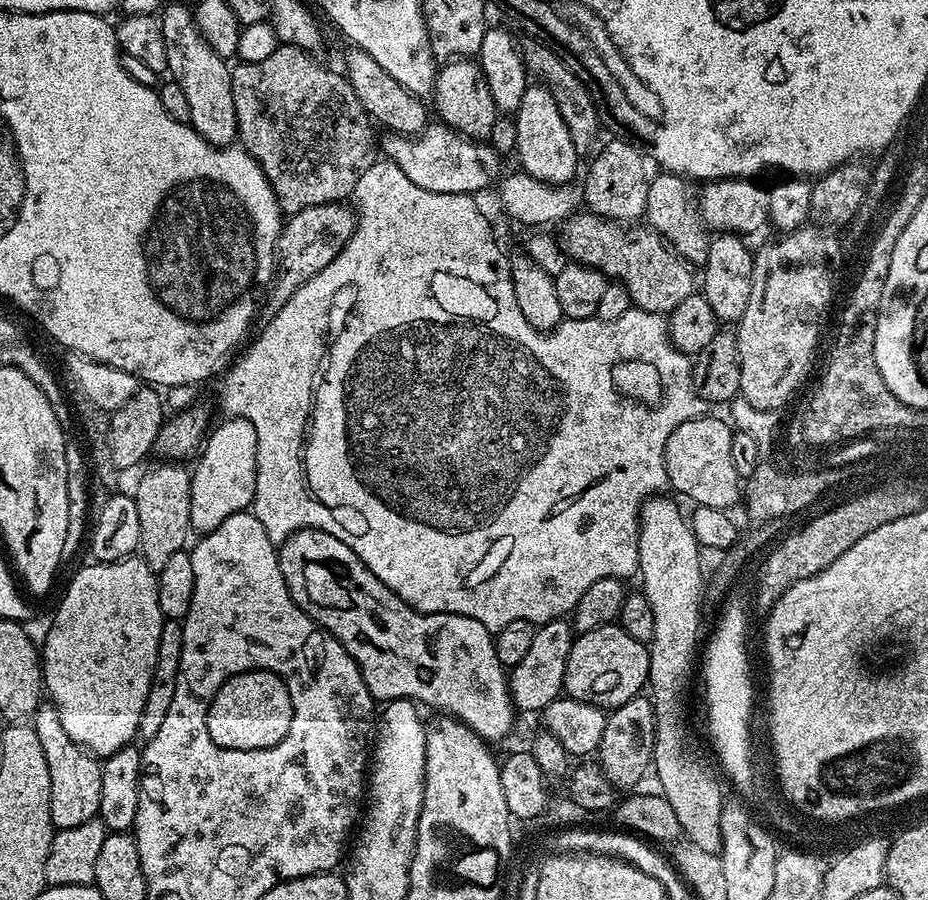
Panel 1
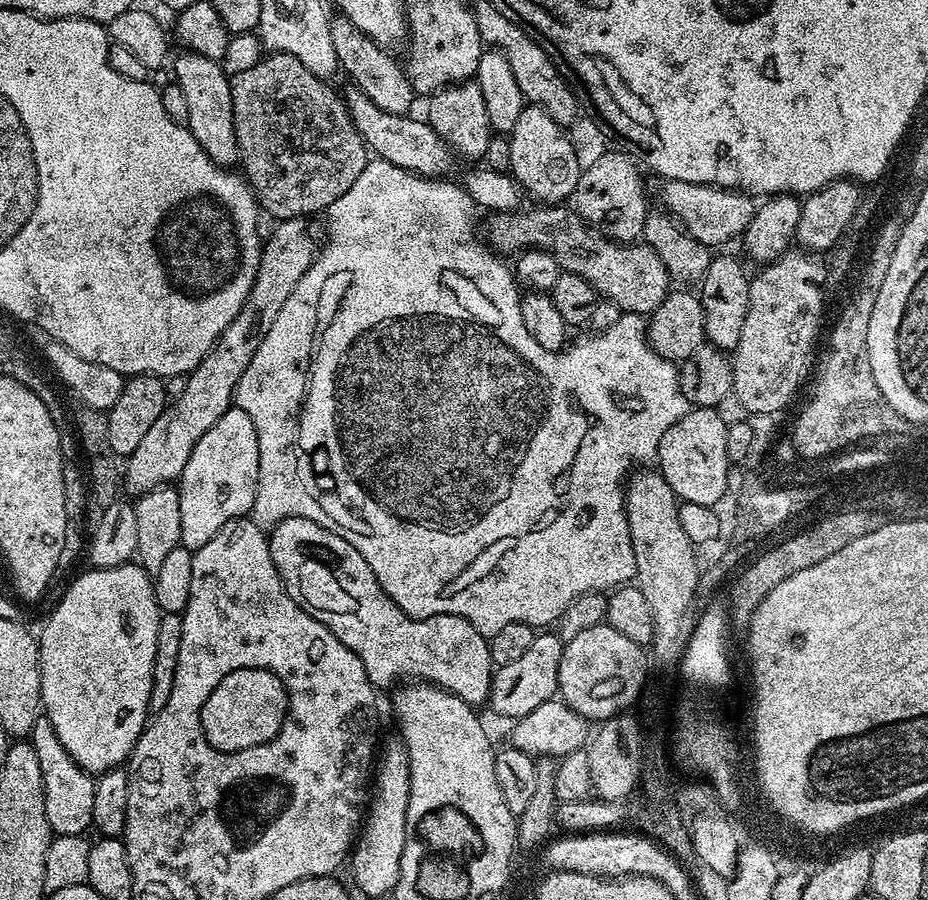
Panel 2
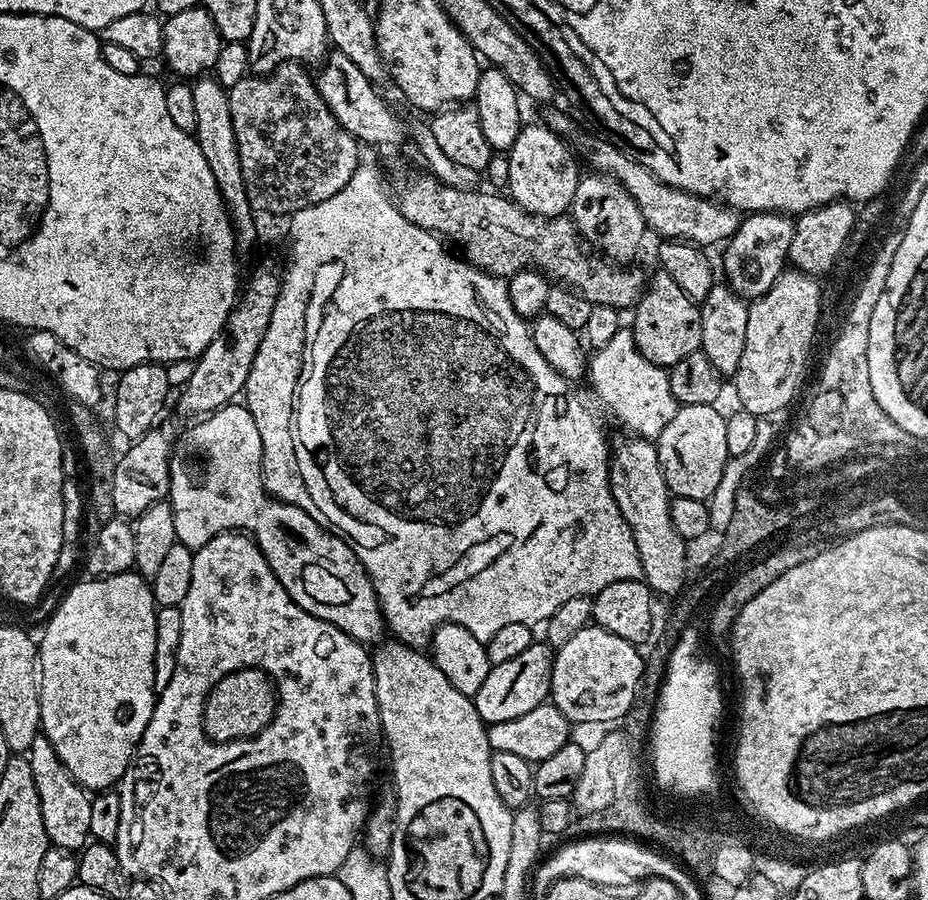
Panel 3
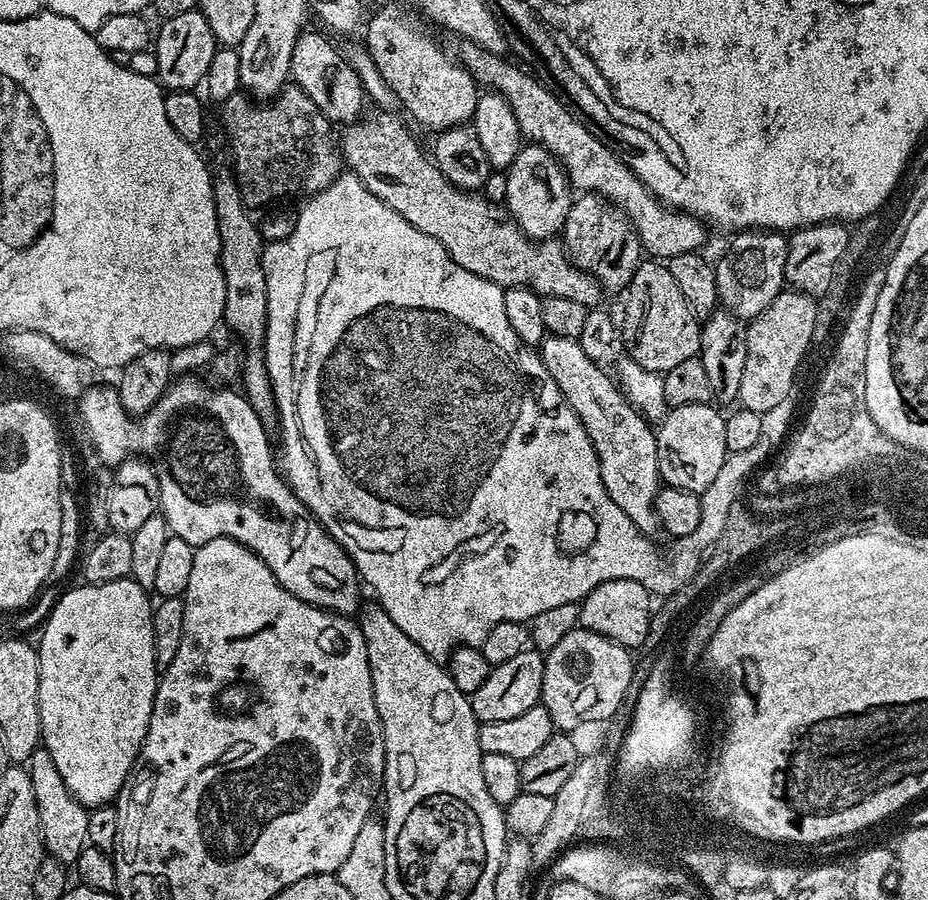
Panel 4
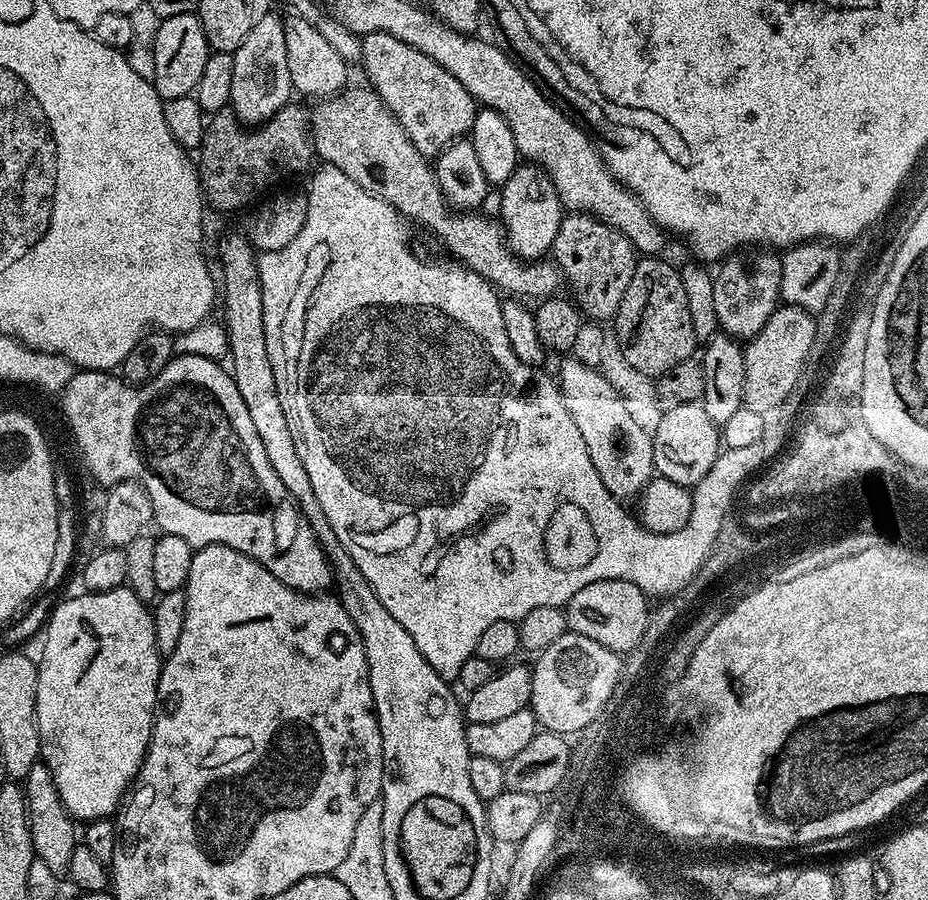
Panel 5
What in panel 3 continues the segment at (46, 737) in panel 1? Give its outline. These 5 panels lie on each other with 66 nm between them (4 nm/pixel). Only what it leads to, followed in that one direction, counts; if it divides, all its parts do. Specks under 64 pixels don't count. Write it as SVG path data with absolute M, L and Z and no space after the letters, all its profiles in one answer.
M43 734L36 736L27 750L30 771L34 774L34 786L38 786L38 802L42 802L42 826L46 826L49 845L53 848L65 848L70 853L84 847L90 840L90 806L92 796L62 766L54 746Z

